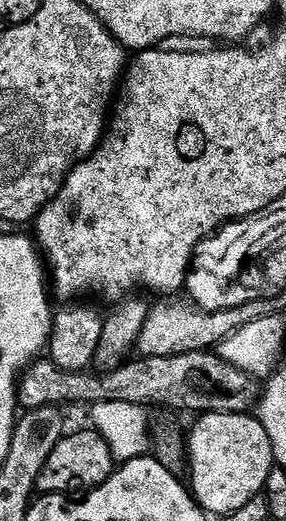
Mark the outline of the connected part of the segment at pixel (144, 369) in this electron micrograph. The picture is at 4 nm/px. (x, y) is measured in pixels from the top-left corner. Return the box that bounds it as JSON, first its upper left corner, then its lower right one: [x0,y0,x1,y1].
[18,350,260,415]

